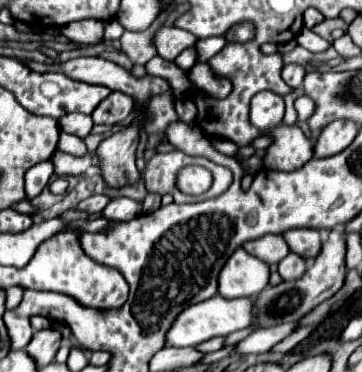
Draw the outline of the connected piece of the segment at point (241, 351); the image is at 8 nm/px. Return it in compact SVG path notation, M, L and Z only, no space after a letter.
M288 323L288 325L276 325L276 327L270 327L270 329L254 331L252 335L248 335L246 339L236 343L234 353L238 353L238 355L260 355L260 353L266 353L278 341L288 337L294 331L294 327L296 327L296 323Z

